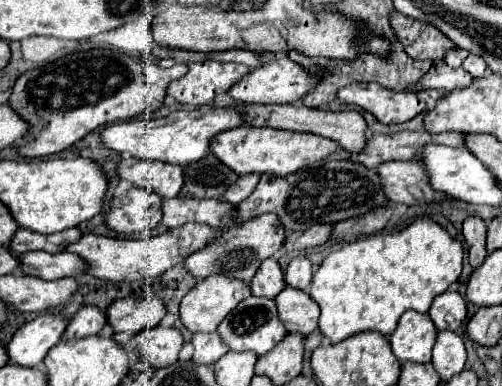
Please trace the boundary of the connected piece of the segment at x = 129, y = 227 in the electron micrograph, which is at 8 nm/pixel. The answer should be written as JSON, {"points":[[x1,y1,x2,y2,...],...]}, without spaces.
{"points":[[133,188,131,192,113,198,111,212,107,214,107,226,115,232,135,234,153,230,161,218,161,198,153,192]]}

